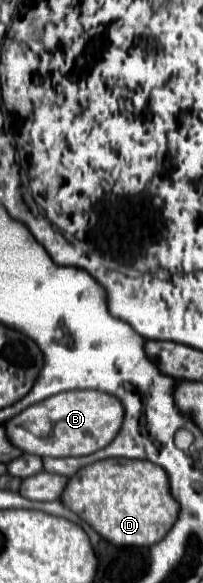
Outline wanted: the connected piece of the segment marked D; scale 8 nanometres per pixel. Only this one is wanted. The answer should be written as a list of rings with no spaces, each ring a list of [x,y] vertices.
[[[109,458],[75,472],[59,502],[113,546],[153,546],[173,526],[179,506],[169,494],[167,474],[145,460]]]

